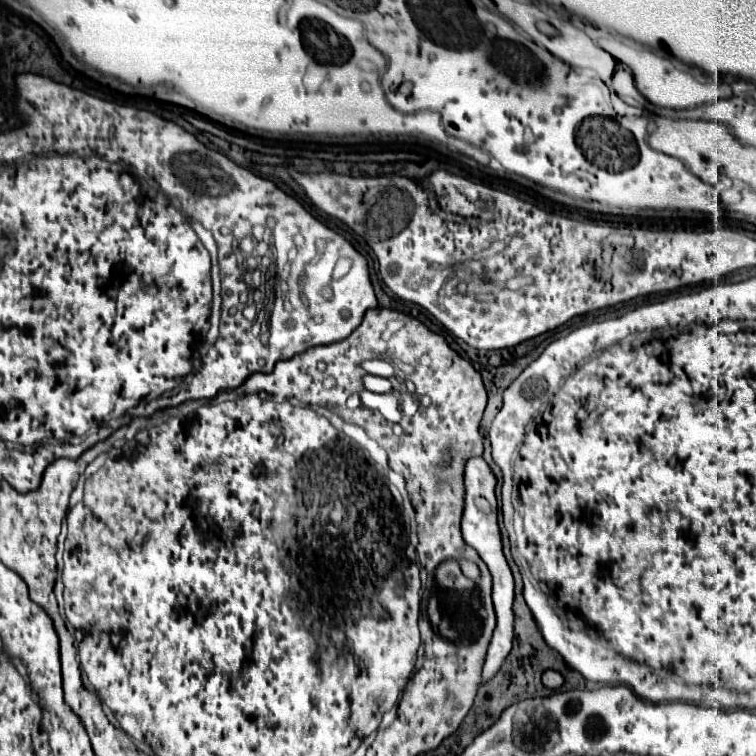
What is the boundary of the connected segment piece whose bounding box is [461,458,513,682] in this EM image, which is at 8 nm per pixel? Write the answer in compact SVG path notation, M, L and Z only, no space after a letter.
M471 458L465 466L465 488L467 488L467 498L465 498L465 512L461 520L461 530L463 538L469 546L477 550L481 560L487 564L491 576L493 576L493 604L495 604L495 614L497 614L497 626L493 632L493 640L487 650L485 666L483 666L483 682L493 678L505 656L511 652L511 642L513 642L513 574L511 568L505 560L503 554L503 542L501 542L501 530L497 524L497 498L495 498L495 486L497 478L491 472L489 464L483 458Z

